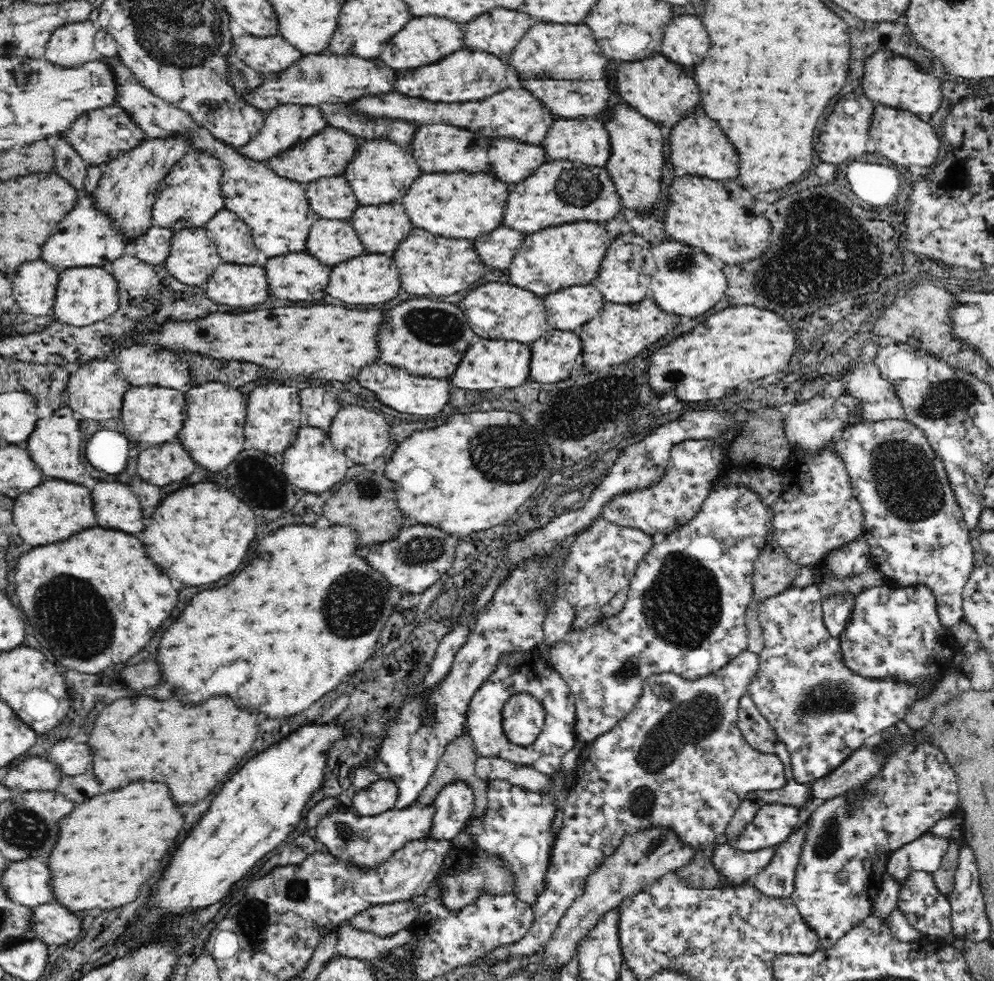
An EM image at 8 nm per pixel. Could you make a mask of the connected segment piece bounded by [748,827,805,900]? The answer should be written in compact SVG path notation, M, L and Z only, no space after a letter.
M802 827L778 845L776 856L766 870L749 880L748 883L756 892L772 900L790 899L804 833L805 827Z

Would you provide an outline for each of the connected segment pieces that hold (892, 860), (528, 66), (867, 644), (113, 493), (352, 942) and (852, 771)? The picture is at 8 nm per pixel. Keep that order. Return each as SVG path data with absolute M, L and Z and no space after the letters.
M925 833L918 840L902 846L888 858L886 868L901 882L911 870L938 870L950 840Z
M538 22L514 50L514 68L520 70L520 76L548 72L552 78L566 80L600 80L604 78L608 58L598 46L594 32L584 24L556 24L556 22Z
M889 583L868 588L856 596L856 606L846 630L839 636L844 662L850 669L872 678L896 677L906 681L917 681L930 675L946 673L950 657L958 650L951 633L939 623L936 603L925 586L895 589Z
M96 482L92 488L92 502L98 526L116 528L124 532L140 532L142 516L132 490L118 482Z
M346 921L336 930L338 941L338 953L358 958L376 960L380 954L402 944L411 942L408 930L400 930L396 935L390 937L378 937L374 932L361 930L353 922Z
M871 745L854 751L840 766L831 773L825 774L808 785L810 797L832 798L834 795L842 794L843 791L855 787L865 778L878 770L878 758L875 757Z

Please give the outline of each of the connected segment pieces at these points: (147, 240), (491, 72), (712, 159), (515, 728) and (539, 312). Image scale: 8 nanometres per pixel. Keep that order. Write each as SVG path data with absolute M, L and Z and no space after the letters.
M152 227L134 242L135 257L143 263L156 267L166 262L171 250L173 232L164 227Z
M460 48L448 58L442 58L438 64L400 72L398 78L400 92L432 102L474 102L478 98L488 98L490 94L502 92L506 88L508 88L508 78L502 60L496 58L494 54L486 54L470 48Z
M694 106L688 114L671 126L668 142L668 160L673 166L684 168L689 175L708 176L708 178L734 178L736 176L736 150L728 142L728 138L722 134L722 130L716 126L714 120L710 120L702 106Z
M518 694L506 702L503 727L512 742L530 745L540 735L544 709L527 694Z
M502 280L502 282L486 282L470 290L459 301L458 306L466 312L470 326L478 336L490 340L510 339L531 344L550 328L542 300L541 295Z

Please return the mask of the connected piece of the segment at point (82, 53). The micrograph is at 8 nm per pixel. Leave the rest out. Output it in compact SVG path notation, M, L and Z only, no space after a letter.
M92 21L62 26L50 38L45 59L62 68L74 68L98 58L93 47L93 38L98 29L97 23Z

